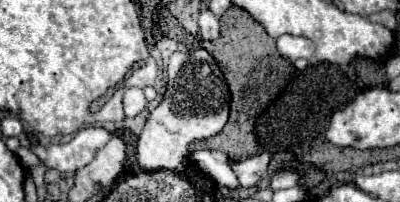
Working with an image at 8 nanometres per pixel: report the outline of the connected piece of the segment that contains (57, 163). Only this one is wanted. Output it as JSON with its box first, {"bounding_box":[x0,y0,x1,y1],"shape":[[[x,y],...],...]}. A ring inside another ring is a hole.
{"bounding_box":[30,127,112,173],"shape":[[[86,127],[80,129],[70,143],[48,143],[30,147],[38,159],[48,167],[60,173],[74,173],[80,167],[88,165],[94,155],[110,141],[112,133],[104,127]]]}

